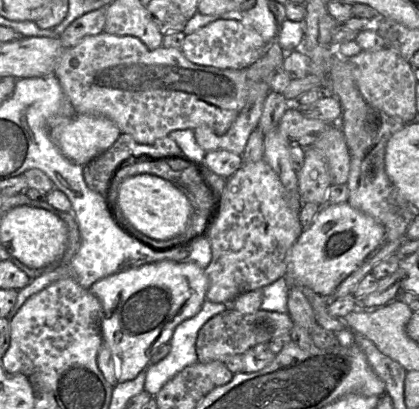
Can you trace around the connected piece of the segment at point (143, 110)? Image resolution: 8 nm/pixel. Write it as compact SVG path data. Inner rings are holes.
M101 32L98 35L86 36L73 47L66 48L54 70L54 75L60 82L60 85L77 114L99 114L111 119L120 129L121 133L129 134L139 143L152 143L156 139L166 137L170 132L175 130L195 129L201 125L210 127L215 134L225 134L238 114L241 112L247 98L247 80L246 68L244 69L218 69L215 67L201 66L190 62L179 49L165 48L160 46L155 50L150 50L145 44L133 36L118 36Z

